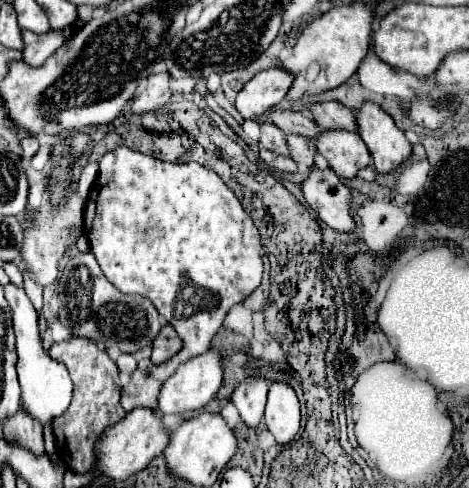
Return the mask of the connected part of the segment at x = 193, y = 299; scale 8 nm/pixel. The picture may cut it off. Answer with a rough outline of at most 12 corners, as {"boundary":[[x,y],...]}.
{"boundary":[[102,157],[84,227],[108,281],[182,339],[140,359],[156,409],[260,285],[258,229],[198,163]]}

